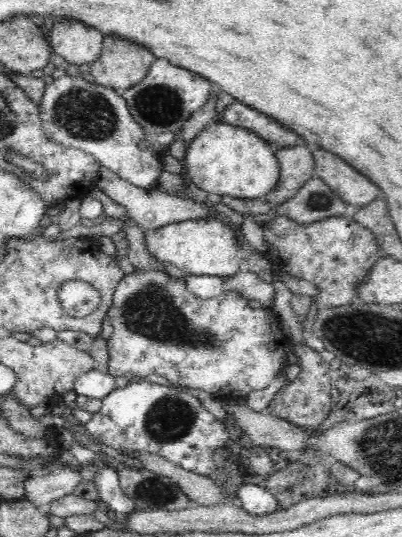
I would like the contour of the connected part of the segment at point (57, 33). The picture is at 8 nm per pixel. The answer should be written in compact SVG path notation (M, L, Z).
M70 16L54 18L49 37L54 55L60 55L70 64L81 64L95 61L99 57L104 35L81 19Z

